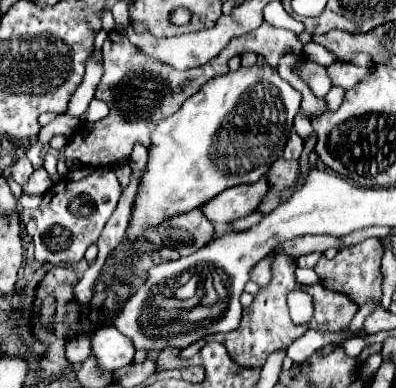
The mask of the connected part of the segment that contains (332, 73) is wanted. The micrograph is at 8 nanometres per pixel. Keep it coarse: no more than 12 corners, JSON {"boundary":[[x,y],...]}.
{"boundary":[[328,66],[332,84],[345,90],[360,82],[368,68]]}

